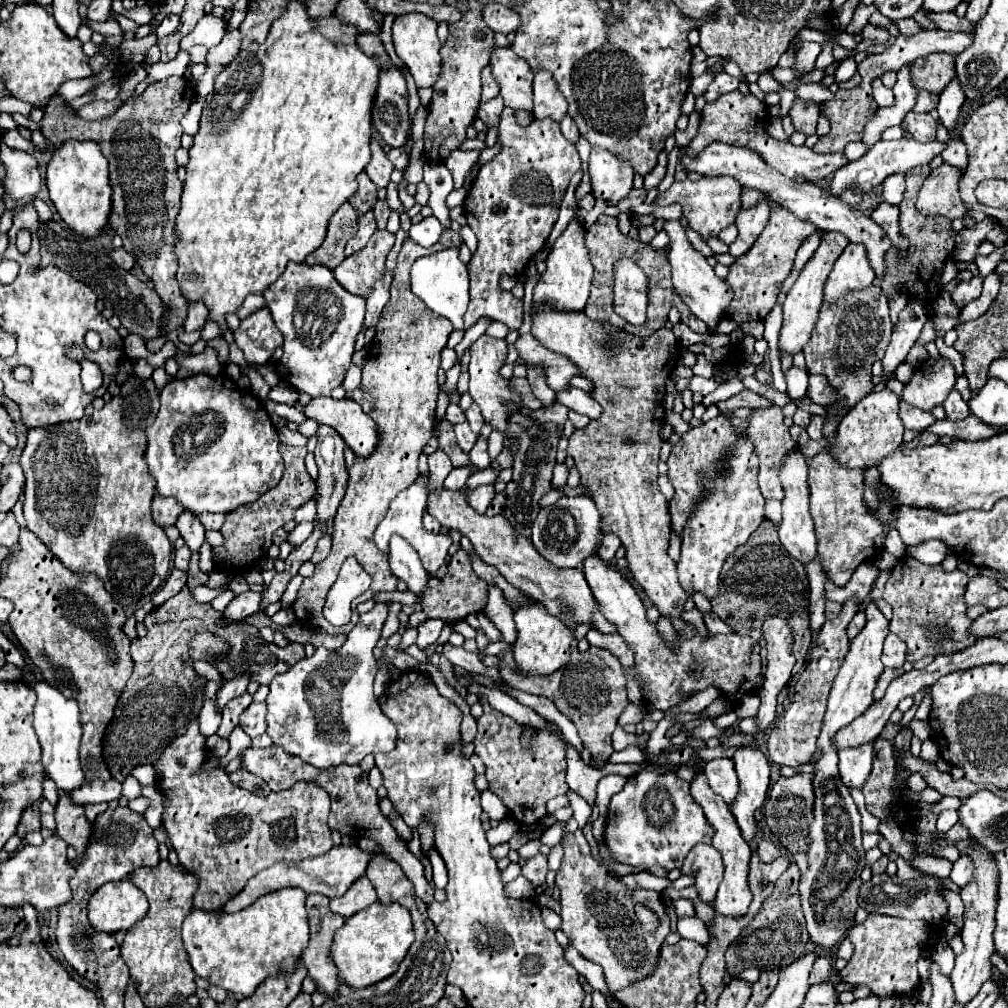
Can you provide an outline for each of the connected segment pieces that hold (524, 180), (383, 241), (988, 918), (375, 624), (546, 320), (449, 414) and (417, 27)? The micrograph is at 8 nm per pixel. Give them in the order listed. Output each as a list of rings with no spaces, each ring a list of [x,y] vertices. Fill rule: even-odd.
[[[510,107],[503,109],[498,125],[498,139],[502,143],[502,151],[498,157],[494,157],[490,163],[484,163],[476,183],[472,185],[466,201],[464,211],[470,229],[478,237],[478,251],[472,255],[468,263],[470,271],[470,305],[464,315],[464,329],[470,329],[480,319],[500,321],[510,331],[518,331],[524,317],[524,303],[514,301],[514,295],[506,295],[498,287],[498,279],[502,273],[506,275],[522,275],[524,267],[542,249],[546,243],[556,219],[558,219],[558,207],[562,203],[562,197],[568,189],[570,177],[580,169],[580,157],[574,147],[562,133],[554,119],[534,119],[528,127],[520,127],[514,119],[514,111]]]
[[[376,231],[368,245],[358,251],[358,257],[346,257],[338,269],[334,269],[334,277],[336,281],[350,293],[356,293],[360,297],[366,299],[366,319],[364,319],[364,327],[376,327],[378,325],[378,319],[380,319],[380,313],[384,309],[384,305],[388,303],[390,299],[390,283],[392,283],[392,273],[386,269],[384,261],[386,261],[386,255],[388,251],[392,249],[394,245],[394,235],[390,231]]]
[[[970,839],[970,847],[966,851],[966,855],[972,859],[974,863],[974,875],[972,881],[962,887],[960,897],[966,905],[964,911],[964,929],[962,929],[962,941],[964,941],[964,951],[962,955],[956,957],[956,965],[952,969],[952,987],[954,987],[954,997],[956,1003],[966,1005],[968,1001],[974,999],[974,995],[980,991],[982,983],[986,983],[992,977],[992,953],[994,953],[994,941],[992,941],[992,933],[994,933],[994,911],[996,911],[996,903],[998,903],[998,867],[994,863],[994,853],[990,853],[982,843],[978,843],[976,839]]]
[[[376,603],[368,613],[360,615],[360,621],[354,627],[356,635],[348,635],[346,643],[340,649],[330,651],[326,647],[318,647],[312,657],[304,657],[294,667],[290,667],[286,673],[276,675],[272,679],[270,695],[266,699],[266,705],[268,705],[266,733],[270,735],[274,745],[282,747],[286,753],[296,755],[302,761],[306,761],[318,769],[328,769],[328,767],[336,767],[342,763],[356,765],[370,753],[372,755],[388,753],[396,747],[396,727],[384,715],[384,711],[380,709],[380,703],[372,691],[374,675],[378,671],[374,647],[380,639],[380,631],[382,631],[386,617],[388,617],[386,603]]]
[[[538,303],[538,305],[532,305],[532,307],[530,307],[530,317],[532,317],[532,335],[534,335],[538,341],[542,341],[544,347],[548,347],[548,349],[552,349],[552,351],[556,351],[556,353],[566,355],[568,359],[572,359],[572,361],[578,365],[578,369],[582,371],[582,377],[590,379],[590,381],[596,385],[596,389],[594,389],[594,399],[598,399],[598,403],[600,403],[602,409],[604,409],[602,417],[596,419],[596,421],[592,421],[586,429],[576,431],[576,433],[570,437],[570,445],[568,445],[568,455],[574,459],[574,463],[576,463],[576,467],[578,467],[578,471],[580,471],[580,483],[582,483],[584,487],[588,487],[588,491],[590,491],[594,503],[598,505],[600,515],[602,515],[600,529],[602,529],[604,533],[614,533],[614,535],[620,537],[622,545],[626,547],[626,559],[628,559],[628,563],[630,563],[628,569],[630,569],[632,577],[640,583],[640,587],[646,591],[648,599],[650,599],[650,601],[660,609],[660,613],[666,615],[666,617],[670,617],[670,619],[672,619],[672,617],[680,617],[682,607],[684,607],[684,603],[686,603],[686,599],[688,599],[688,593],[680,587],[680,583],[678,583],[678,573],[676,573],[676,563],[674,563],[674,561],[668,557],[668,553],[666,553],[666,551],[668,551],[668,537],[670,537],[670,513],[668,513],[668,503],[666,503],[666,499],[664,499],[664,495],[660,493],[658,483],[656,483],[656,479],[658,479],[658,453],[660,453],[660,447],[662,447],[660,427],[662,427],[662,421],[664,421],[666,379],[670,377],[670,373],[672,373],[672,369],[674,369],[674,363],[680,359],[680,349],[678,349],[676,337],[674,337],[674,333],[672,333],[670,329],[662,327],[662,329],[658,329],[656,333],[652,333],[650,337],[640,339],[640,337],[628,335],[628,333],[624,333],[624,331],[620,331],[620,329],[608,325],[608,323],[596,323],[596,321],[588,319],[584,311],[562,311],[562,309],[552,307],[550,303]],[[626,439],[634,439],[634,443],[628,445]]]
[[[448,405],[448,409],[446,409],[446,421],[452,423],[452,425],[456,425],[456,423],[466,421],[466,415],[462,413],[462,409],[458,405]]]
[[[404,15],[404,17],[396,17],[394,19],[394,27],[392,27],[392,39],[394,39],[394,47],[396,47],[396,55],[406,63],[408,71],[412,73],[416,87],[432,87],[438,81],[440,75],[440,39],[436,35],[436,27],[438,23],[426,15]]]

